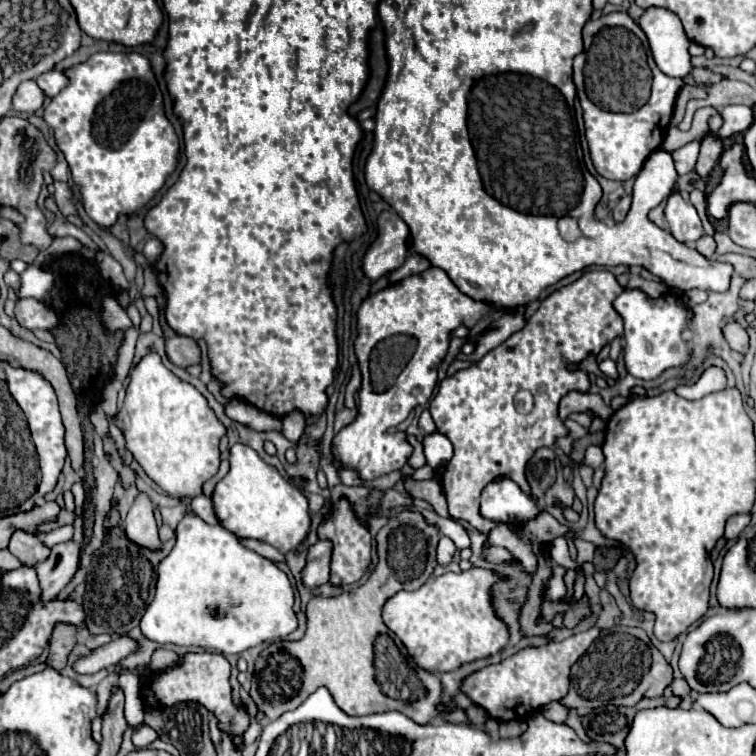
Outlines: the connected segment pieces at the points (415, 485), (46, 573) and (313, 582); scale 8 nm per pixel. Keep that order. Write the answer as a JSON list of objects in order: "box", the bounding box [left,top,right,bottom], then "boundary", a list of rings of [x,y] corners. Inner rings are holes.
[{"box":[403,477,450,517],"boundary":[[[407,477],[407,479],[403,481],[403,487],[405,487],[405,491],[407,491],[411,497],[415,497],[415,499],[425,499],[427,503],[431,503],[441,517],[450,517],[447,503],[445,503],[445,495],[443,495],[443,489],[441,489],[441,485],[435,483],[433,479],[429,479],[429,481],[415,481],[415,479]]]},{"box":[35,541,81,603],"boundary":[[[65,541],[51,547],[49,557],[35,565],[43,603],[53,601],[73,579],[79,565],[79,551],[81,551],[79,543]]]},{"box":[303,539,333,589],"boundary":[[[321,539],[309,549],[307,555],[307,567],[303,569],[303,583],[313,589],[329,581],[329,565],[331,565],[331,553],[333,553],[333,543],[327,539]]]}]

